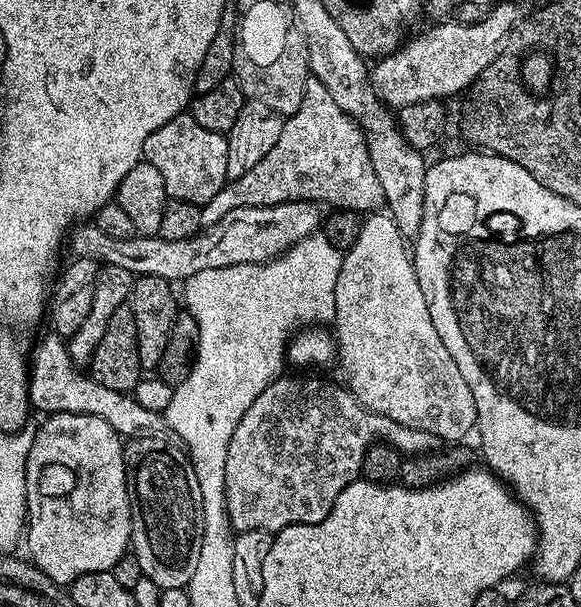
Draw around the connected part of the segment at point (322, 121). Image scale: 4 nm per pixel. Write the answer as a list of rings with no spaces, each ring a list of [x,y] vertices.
[[[311,76],[304,86],[299,108],[282,121],[274,147],[249,172],[230,179],[206,202],[201,209],[201,220],[204,225],[209,225],[217,223],[234,208],[289,202],[333,204],[331,206],[336,209],[365,214],[380,209],[384,200],[364,135],[358,134],[353,118],[335,104],[327,88]]]

